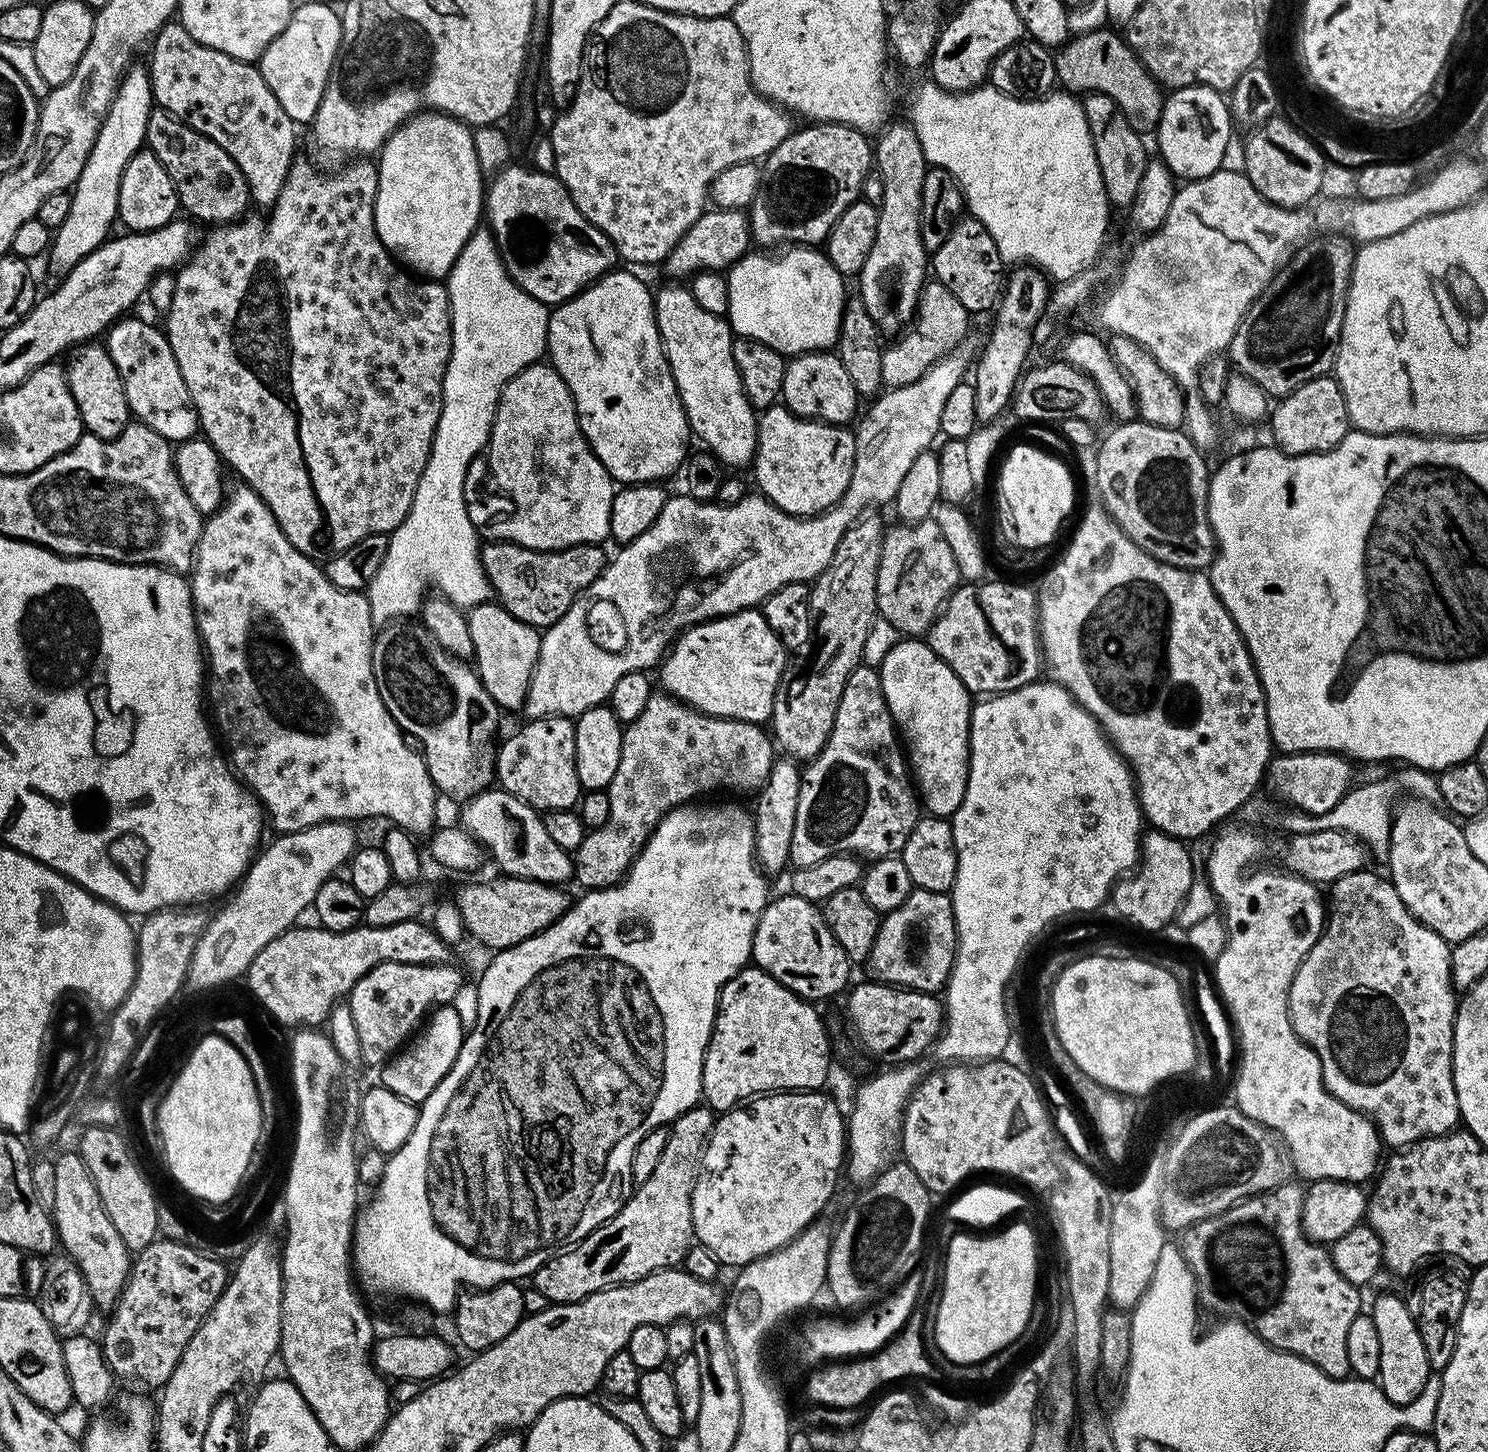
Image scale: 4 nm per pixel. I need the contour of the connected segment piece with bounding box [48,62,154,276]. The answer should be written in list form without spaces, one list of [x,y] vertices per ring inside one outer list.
[[[140,62],[133,63],[120,79],[106,118],[98,130],[98,138],[74,185],[66,220],[55,229],[48,259],[50,258],[50,266],[59,273],[58,275],[62,276],[71,271],[76,263],[109,239],[110,226],[119,215],[118,187],[121,185],[122,170],[127,162],[130,162],[130,158],[134,158],[134,154],[145,147],[147,120],[153,109],[152,78],[149,69],[145,65],[143,68]]]

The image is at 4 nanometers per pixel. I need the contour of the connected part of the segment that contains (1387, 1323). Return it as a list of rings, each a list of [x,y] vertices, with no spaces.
[[[1380,1296],[1372,1304],[1370,1315],[1374,1326],[1378,1330],[1378,1342],[1382,1346],[1382,1358],[1380,1359],[1380,1374],[1378,1387],[1383,1399],[1392,1404],[1412,1404],[1420,1396],[1420,1391],[1428,1384],[1430,1369],[1426,1358],[1426,1346],[1422,1346],[1422,1334],[1417,1317],[1413,1309],[1409,1308],[1407,1299],[1396,1296]]]

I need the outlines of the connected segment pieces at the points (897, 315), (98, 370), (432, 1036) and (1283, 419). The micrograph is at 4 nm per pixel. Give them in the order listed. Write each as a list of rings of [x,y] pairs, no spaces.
[[[889,123],[883,129],[880,141],[874,144],[874,168],[882,178],[882,202],[878,205],[878,235],[874,237],[874,246],[866,257],[866,266],[862,266],[858,277],[860,292],[858,298],[866,306],[866,314],[876,323],[881,333],[896,332],[900,334],[913,323],[916,310],[920,302],[920,292],[924,289],[926,277],[924,268],[929,267],[930,253],[924,247],[922,234],[920,233],[920,211],[922,210],[922,182],[929,170],[929,163],[924,159],[922,146],[916,137],[916,131],[911,123]]]
[[[100,342],[81,343],[72,353],[72,361],[66,364],[68,389],[72,391],[72,397],[78,406],[84,432],[103,440],[120,436],[130,422],[130,413],[118,368],[114,366],[114,358],[110,358],[107,347]]]
[[[453,1006],[437,1007],[427,1017],[423,1027],[411,1037],[407,1047],[397,1051],[379,1069],[379,1072],[381,1071],[379,1083],[394,1094],[398,1094],[403,1100],[423,1102],[432,1093],[434,1086],[438,1086],[438,1082],[442,1082],[442,1078],[446,1078],[446,1074],[454,1066],[464,1045],[465,1035],[466,1029],[457,1010]]]
[[[1335,375],[1319,376],[1283,397],[1280,404],[1271,409],[1271,443],[1287,456],[1305,456],[1311,452],[1329,452],[1338,447],[1342,438],[1350,431],[1346,410],[1346,398]]]

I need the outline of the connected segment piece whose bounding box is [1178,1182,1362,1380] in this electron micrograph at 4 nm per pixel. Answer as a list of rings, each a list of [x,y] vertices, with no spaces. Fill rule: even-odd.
[[[1289,1182],[1269,1192],[1261,1192],[1258,1196],[1250,1196],[1247,1200],[1240,1201],[1239,1204],[1234,1205],[1233,1208],[1222,1214],[1211,1216],[1202,1222],[1191,1224],[1189,1228],[1183,1229],[1184,1241],[1179,1241],[1178,1247],[1183,1252],[1188,1268],[1192,1272],[1194,1291],[1201,1309],[1209,1308],[1210,1311],[1216,1312],[1221,1308],[1222,1311],[1228,1312],[1224,1314],[1241,1320],[1253,1332],[1257,1332],[1270,1347],[1279,1348],[1282,1352],[1300,1356],[1306,1362],[1313,1364],[1318,1370],[1325,1372],[1330,1378],[1342,1380],[1352,1370],[1350,1358],[1346,1354],[1346,1333],[1350,1330],[1350,1322],[1354,1322],[1354,1318],[1361,1315],[1360,1295],[1362,1295],[1362,1292],[1361,1289],[1354,1287],[1350,1282],[1346,1282],[1346,1278],[1342,1278],[1342,1274],[1338,1274],[1327,1247],[1317,1244],[1316,1241],[1310,1240],[1304,1235],[1304,1227],[1302,1227],[1304,1193],[1305,1189],[1303,1187],[1299,1188],[1296,1182]]]

